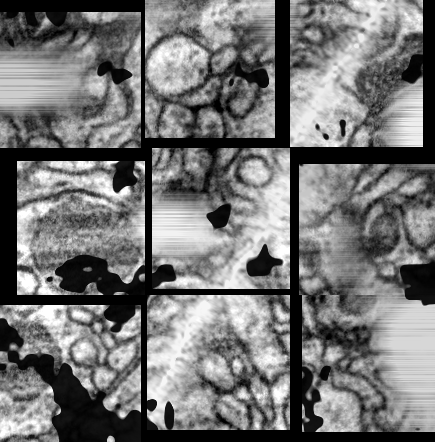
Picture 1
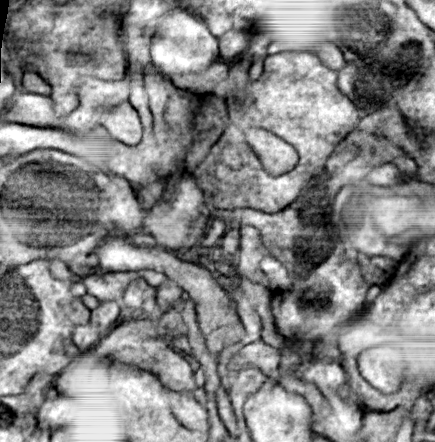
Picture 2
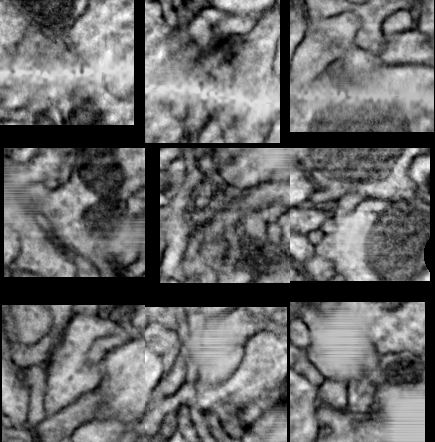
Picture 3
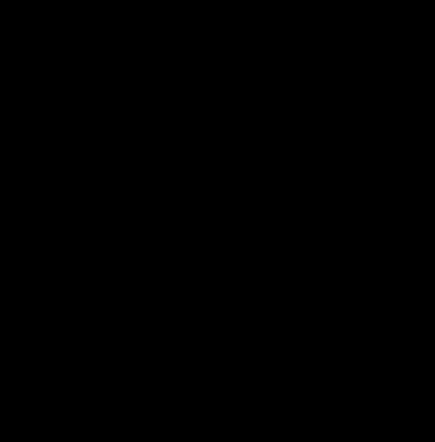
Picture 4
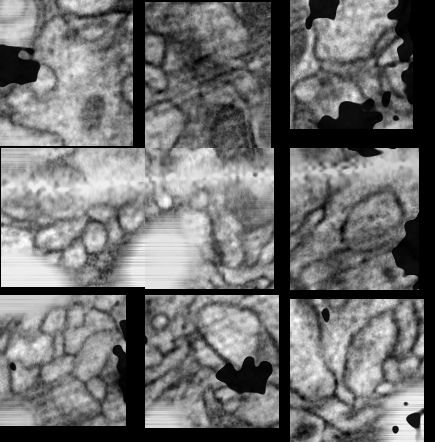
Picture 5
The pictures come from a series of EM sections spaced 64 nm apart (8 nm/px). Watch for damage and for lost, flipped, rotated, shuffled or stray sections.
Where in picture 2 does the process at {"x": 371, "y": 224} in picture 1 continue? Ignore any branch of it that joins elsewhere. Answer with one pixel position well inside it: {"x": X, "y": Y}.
{"x": 352, "y": 219}

